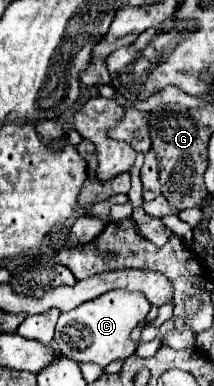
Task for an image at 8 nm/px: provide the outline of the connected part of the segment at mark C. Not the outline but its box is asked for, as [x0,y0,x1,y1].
[54,290,152,366]

